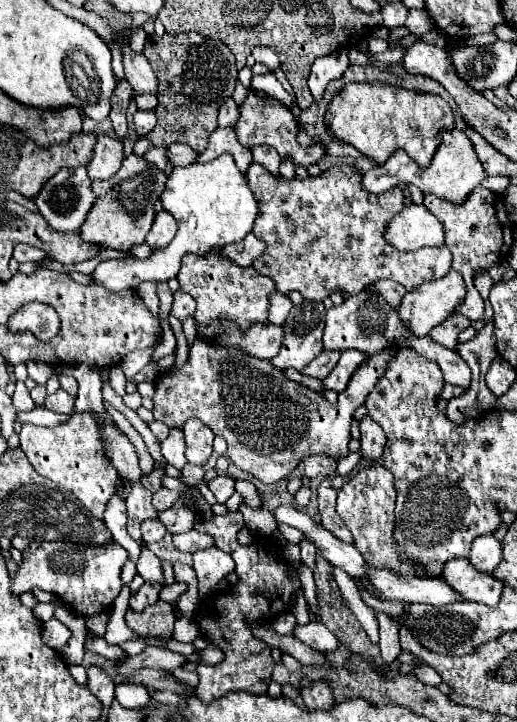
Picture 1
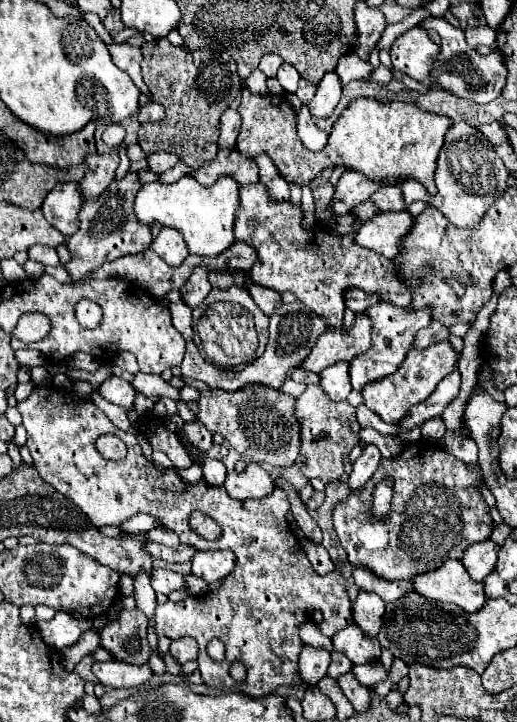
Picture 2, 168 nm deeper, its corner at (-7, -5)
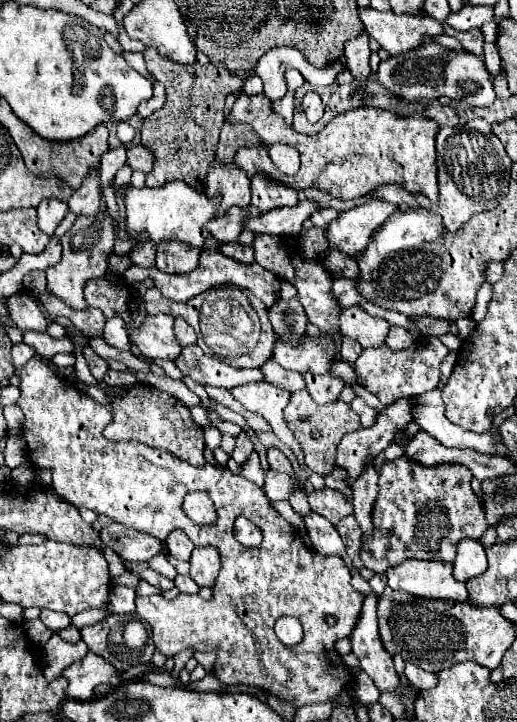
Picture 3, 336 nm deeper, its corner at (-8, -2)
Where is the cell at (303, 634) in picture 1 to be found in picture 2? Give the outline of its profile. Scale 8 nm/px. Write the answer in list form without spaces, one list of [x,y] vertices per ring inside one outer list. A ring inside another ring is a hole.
[[[355,622],[333,636],[333,646],[337,652],[345,654],[353,664],[379,662],[381,658],[379,640],[363,634],[363,630]]]

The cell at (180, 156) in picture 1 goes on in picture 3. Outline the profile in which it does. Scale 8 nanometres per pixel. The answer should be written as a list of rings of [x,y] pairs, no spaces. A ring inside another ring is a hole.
[[[138,145],[138,147],[128,147],[128,165],[134,171],[142,171],[142,173],[150,173],[154,169],[154,155],[152,151],[148,151],[146,147]]]

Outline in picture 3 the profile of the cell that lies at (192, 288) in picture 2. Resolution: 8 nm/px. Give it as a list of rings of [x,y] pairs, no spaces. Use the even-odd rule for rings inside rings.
[[[202,249],[200,253],[200,261],[198,267],[192,273],[184,273],[184,275],[168,275],[168,273],[160,273],[156,267],[140,267],[140,265],[132,265],[126,273],[124,279],[128,285],[134,283],[142,283],[144,279],[152,277],[154,285],[162,291],[162,295],[166,295],[172,301],[188,301],[200,293],[204,293],[210,287],[222,285],[222,283],[230,283],[230,285],[238,285],[242,289],[248,289],[250,293],[254,293],[266,307],[272,307],[278,299],[280,299],[280,279],[276,279],[276,275],[272,275],[270,271],[266,271],[264,267],[260,267],[258,263],[238,263],[222,253],[216,253],[216,249]]]

